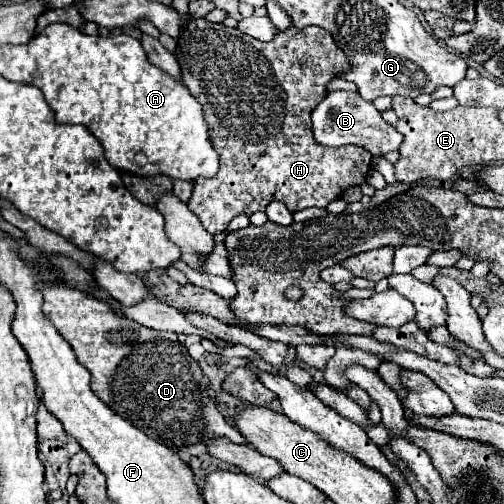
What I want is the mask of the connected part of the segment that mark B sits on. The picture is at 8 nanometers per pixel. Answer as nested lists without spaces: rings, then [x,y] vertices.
[[[329,92],[327,98],[321,100],[313,110],[311,121],[315,140],[325,146],[359,144],[367,148],[373,156],[383,156],[391,150],[397,150],[403,142],[403,134],[399,134],[391,124],[387,124],[375,110],[375,106],[363,100],[357,92]]]

